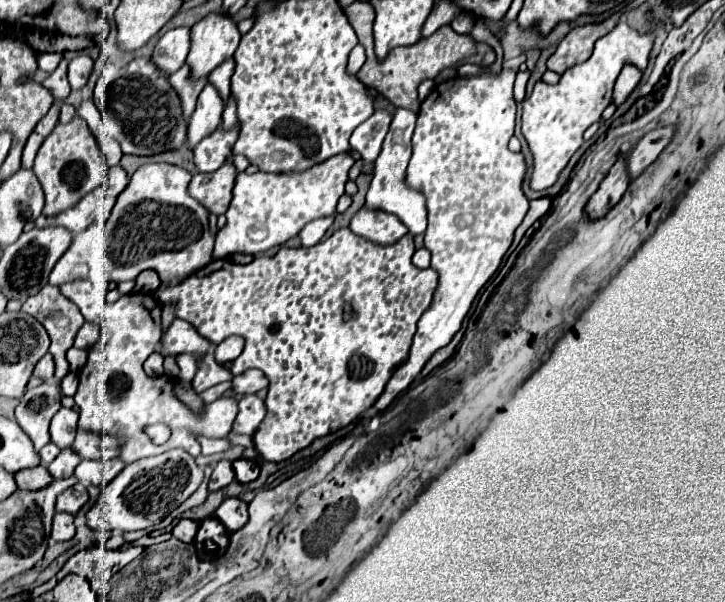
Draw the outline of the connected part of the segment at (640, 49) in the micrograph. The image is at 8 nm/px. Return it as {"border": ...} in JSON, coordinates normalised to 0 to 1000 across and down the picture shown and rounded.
{"border":[[[857,28],[846,51],[840,51],[821,71],[818,91],[807,105],[782,115],[768,141],[757,141],[752,135],[738,138],[735,154],[719,168],[721,174],[719,218],[735,254],[732,291],[735,314],[746,317],[768,301],[768,291],[785,271],[788,257],[804,241],[807,214],[826,201],[829,188],[843,171],[846,141],[859,105],[873,105],[881,115],[890,115],[898,75],[901,75],[898,55],[881,58],[879,51],[868,48],[862,32]]]}

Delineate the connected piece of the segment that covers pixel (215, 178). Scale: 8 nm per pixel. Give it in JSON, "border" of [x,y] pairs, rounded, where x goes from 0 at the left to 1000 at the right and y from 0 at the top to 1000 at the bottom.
{"border":[[[308,274],[294,287],[269,287],[261,304],[261,324],[297,357],[308,357],[319,334],[324,277]]]}

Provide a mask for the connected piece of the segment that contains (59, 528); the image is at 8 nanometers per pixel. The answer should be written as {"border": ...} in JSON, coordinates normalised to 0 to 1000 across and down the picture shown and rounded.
{"border":[[[76,852],[70,892],[73,892],[76,899],[95,899],[101,889],[103,889],[101,855],[98,855],[98,852]]]}

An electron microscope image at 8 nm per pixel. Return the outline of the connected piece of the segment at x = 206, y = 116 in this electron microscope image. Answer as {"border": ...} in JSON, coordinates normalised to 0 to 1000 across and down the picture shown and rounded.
{"border":[[[286,138],[261,198],[261,211],[258,211],[258,244],[261,248],[269,248],[269,241],[274,241],[288,221],[294,221],[294,214],[305,208],[305,188],[308,188],[308,168],[299,148],[291,138]]]}

